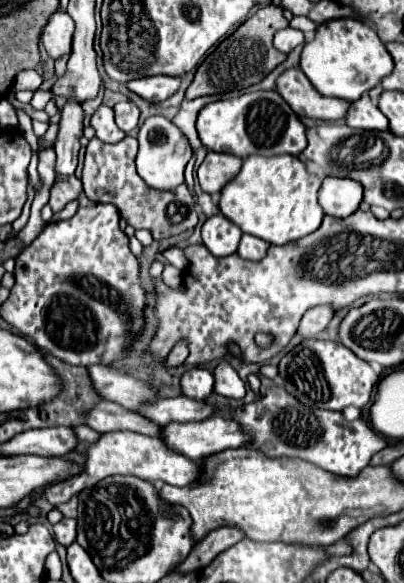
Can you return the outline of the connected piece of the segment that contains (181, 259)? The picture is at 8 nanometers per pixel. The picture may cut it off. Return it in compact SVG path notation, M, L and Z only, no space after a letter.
M169 247L167 251L163 251L163 257L173 265L173 267L177 267L177 269L185 269L187 267L187 259L185 259L185 255L183 255L183 251L179 249L179 247Z

